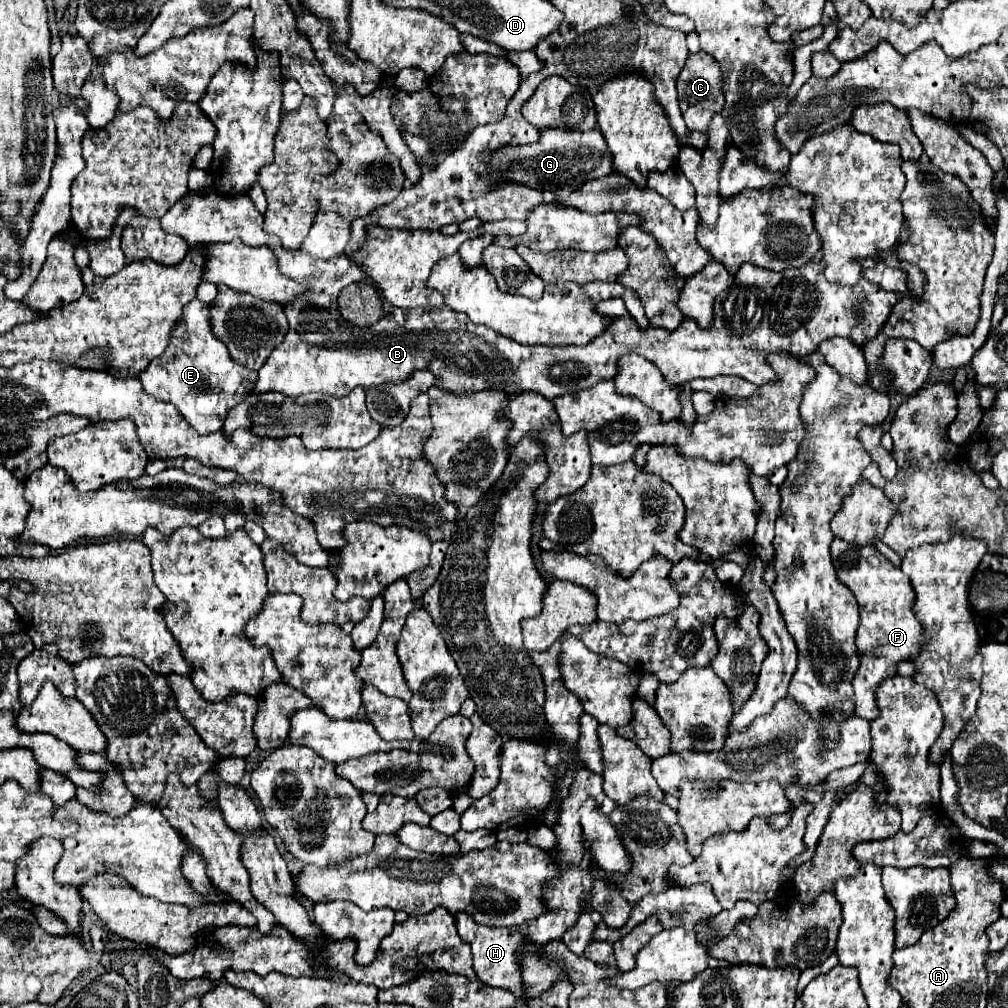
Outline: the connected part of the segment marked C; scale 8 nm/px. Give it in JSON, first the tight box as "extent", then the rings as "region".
{"extent":[677,52,725,132],"region":[[[705,52],[689,54],[689,58],[679,74],[677,92],[679,92],[681,114],[687,122],[687,128],[697,130],[697,132],[705,132],[707,126],[711,124],[713,116],[719,114],[723,110],[723,104],[725,104],[725,98],[721,92],[721,70],[719,70],[719,64],[715,62],[715,58],[705,54]]]}

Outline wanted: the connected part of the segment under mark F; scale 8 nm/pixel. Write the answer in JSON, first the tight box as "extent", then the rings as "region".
{"extent":[831,538,919,720],"region":[[[835,538],[831,542],[831,560],[837,568],[837,578],[855,594],[861,622],[857,630],[857,648],[861,654],[861,666],[853,678],[853,702],[855,702],[855,716],[873,720],[879,716],[875,704],[875,686],[897,672],[899,660],[909,660],[911,656],[919,654],[919,622],[913,616],[913,600],[915,592],[909,584],[909,578],[895,568],[883,554],[869,546],[855,546],[845,540]]]}

